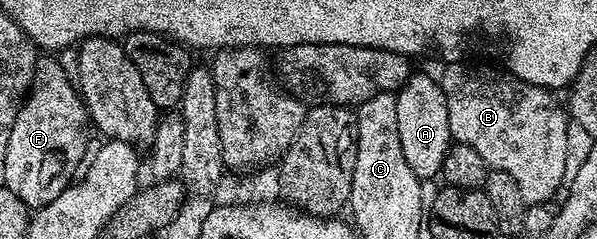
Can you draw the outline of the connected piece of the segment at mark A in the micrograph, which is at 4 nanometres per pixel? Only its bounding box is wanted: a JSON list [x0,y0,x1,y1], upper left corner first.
[396,72,452,179]

